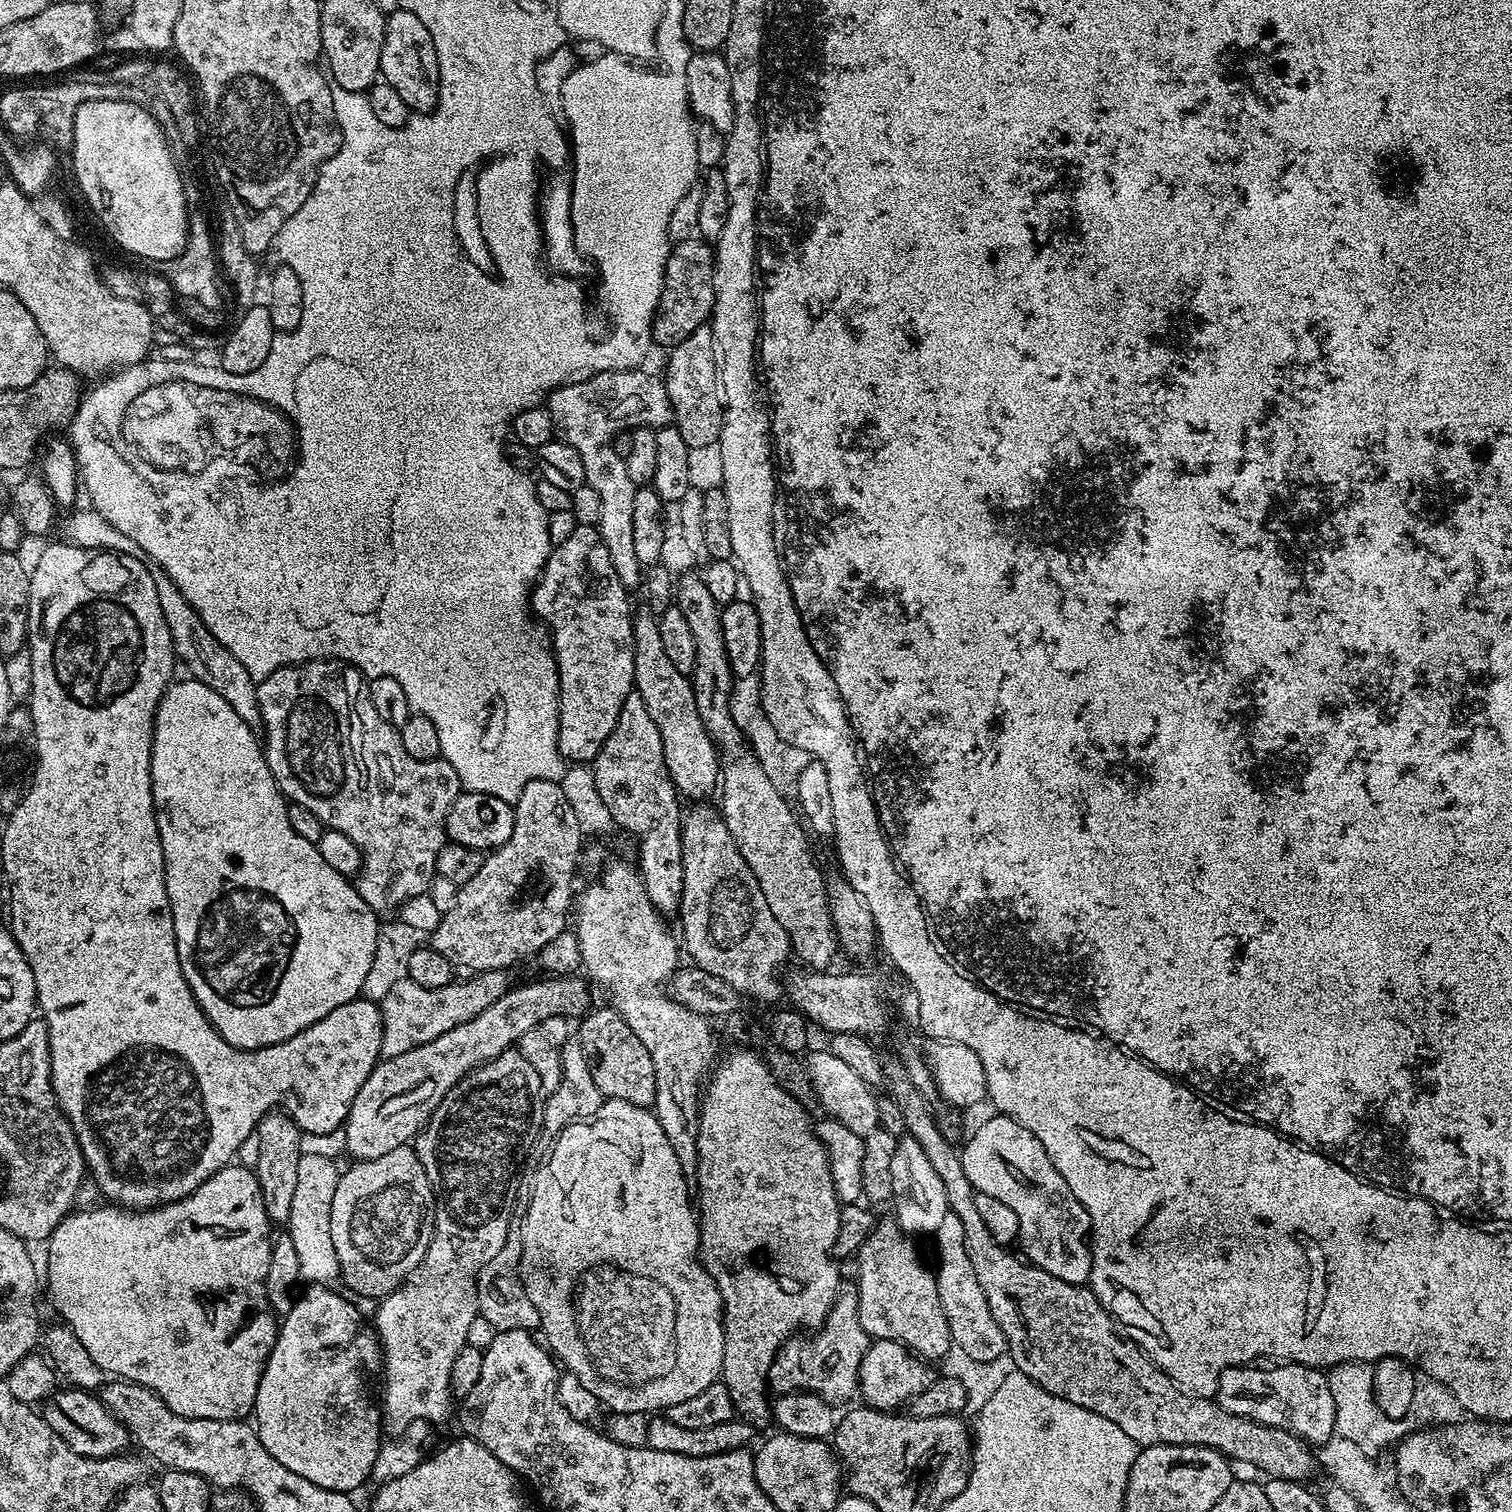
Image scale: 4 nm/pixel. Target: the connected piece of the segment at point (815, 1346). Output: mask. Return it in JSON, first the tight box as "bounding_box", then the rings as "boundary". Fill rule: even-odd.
{"bounding_box":[768,1291,868,1406],"boundary":[[[841,1291],[828,1317],[815,1331],[811,1334],[793,1334],[785,1340],[784,1345],[776,1351],[768,1371],[768,1387],[773,1393],[813,1392],[833,1406],[840,1406],[843,1400],[857,1395],[860,1378],[832,1378],[832,1352],[850,1352],[850,1336],[868,1336],[866,1330],[862,1330],[859,1301],[855,1291]]]}

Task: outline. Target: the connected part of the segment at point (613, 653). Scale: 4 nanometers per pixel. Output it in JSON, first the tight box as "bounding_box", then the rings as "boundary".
{"bounding_box":[530,524,634,761],"boundary":[[[577,524],[574,534],[570,534],[566,542],[553,547],[544,571],[533,587],[530,608],[550,633],[560,675],[558,746],[565,761],[595,760],[618,722],[622,702],[626,702],[628,695],[634,691],[634,608],[628,605],[628,596],[629,589],[622,586],[614,570],[614,562],[610,562],[610,550],[606,550],[599,527],[591,524]]]}

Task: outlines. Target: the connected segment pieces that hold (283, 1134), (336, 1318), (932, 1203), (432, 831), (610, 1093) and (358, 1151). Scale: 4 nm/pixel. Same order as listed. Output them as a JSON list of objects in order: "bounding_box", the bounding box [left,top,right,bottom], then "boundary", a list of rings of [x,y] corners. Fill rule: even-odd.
[{"bounding_box":[254,1110,302,1225],"boundary":[[[280,1110],[266,1113],[256,1125],[254,1145],[256,1144],[256,1164],[254,1171],[262,1198],[266,1205],[268,1219],[275,1225],[285,1225],[290,1216],[290,1205],[294,1202],[294,1189],[298,1183],[298,1162],[302,1155],[300,1151],[300,1127],[293,1122],[292,1117]]]},{"bounding_box":[254,1286,382,1494],"boundary":[[[308,1286],[305,1288],[304,1293],[299,1293],[295,1297],[290,1312],[282,1317],[272,1353],[266,1362],[262,1378],[258,1382],[254,1427],[262,1446],[266,1446],[266,1450],[270,1450],[270,1454],[274,1454],[274,1458],[278,1458],[278,1462],[282,1462],[282,1466],[286,1466],[286,1470],[294,1470],[294,1474],[306,1478],[306,1482],[314,1482],[314,1486],[322,1486],[326,1490],[352,1494],[355,1493],[355,1488],[362,1487],[366,1482],[369,1483],[374,1458],[378,1458],[378,1450],[382,1443],[382,1408],[379,1403],[372,1404],[372,1388],[368,1385],[372,1380],[372,1375],[375,1372],[377,1375],[381,1371],[382,1349],[379,1339],[360,1340],[360,1327],[366,1324],[366,1317],[358,1312],[347,1295],[344,1297],[339,1291],[327,1287]]]},{"bounding_box":[890,1134,949,1234],"boundary":[[[904,1134],[897,1139],[894,1158],[890,1161],[890,1178],[891,1203],[898,1225],[909,1234],[934,1234],[949,1211],[946,1186],[942,1186],[942,1178],[938,1178],[934,1166],[930,1166],[930,1158],[926,1158],[922,1146],[918,1146],[913,1136]]]},{"bounding_box":[256,660,462,914],"boundary":[[[308,660],[305,664],[288,664],[284,668],[274,670],[265,680],[256,685],[256,697],[260,707],[260,724],[268,735],[268,744],[264,748],[264,757],[270,766],[270,774],[274,782],[280,787],[281,792],[293,805],[301,804],[312,816],[317,816],[324,823],[325,829],[341,832],[350,838],[360,848],[360,870],[354,877],[356,892],[378,914],[384,912],[395,913],[400,905],[405,904],[410,898],[423,896],[429,891],[428,883],[436,876],[436,863],[438,862],[438,850],[446,842],[446,818],[453,802],[460,797],[462,785],[454,766],[443,758],[435,760],[419,760],[410,758],[406,754],[406,746],[402,746],[402,738],[397,729],[390,727],[382,718],[378,718],[378,710],[368,701],[366,677],[361,669],[352,664],[345,664],[343,660]]]},{"bounding_box":[578,1007,656,1109],"boundary":[[[593,1007],[579,1021],[578,1039],[582,1050],[586,1050],[586,1058],[590,1062],[590,1074],[594,1078],[594,1086],[604,1097],[610,1100],[630,1102],[639,1108],[651,1109],[656,1103],[656,1079],[654,1078],[654,1062],[642,1046],[642,1041],[634,1030],[616,1013],[615,1008]]]},{"bounding_box":[342,974,593,1162],"boundary":[[[576,974],[553,975],[551,978],[544,978],[548,980],[536,980],[533,984],[522,985],[521,988],[513,986],[509,988],[506,995],[498,998],[498,1002],[494,1002],[494,1006],[486,1006],[486,1010],[470,1018],[470,1022],[464,1022],[454,1026],[452,1030],[446,1030],[444,1034],[438,1034],[434,1042],[426,1042],[422,1046],[414,1046],[414,1050],[406,1050],[404,1054],[381,1059],[370,1074],[370,1078],[362,1082],[362,1090],[358,1090],[348,1111],[348,1118],[342,1125],[347,1155],[352,1155],[351,1159],[356,1162],[373,1160],[382,1158],[382,1154],[390,1154],[390,1150],[411,1145],[416,1135],[420,1133],[420,1129],[432,1116],[432,1111],[442,1102],[445,1094],[468,1071],[509,1051],[519,1041],[520,1036],[526,1034],[526,1030],[541,1027],[547,1016],[583,1017],[589,1011],[593,1001],[591,1002],[592,996],[588,993],[587,986],[578,977],[579,975]]]}]

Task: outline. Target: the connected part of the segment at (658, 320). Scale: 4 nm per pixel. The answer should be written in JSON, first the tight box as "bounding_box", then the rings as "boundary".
{"bounding_box":[652,238,716,350],"boundary":[[[703,238],[678,240],[671,245],[658,314],[652,317],[652,339],[664,350],[686,342],[694,330],[709,323],[716,301],[716,253],[713,245]]]}

